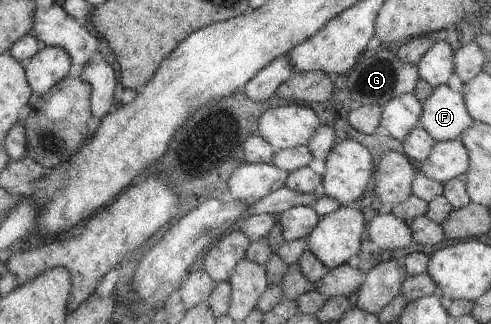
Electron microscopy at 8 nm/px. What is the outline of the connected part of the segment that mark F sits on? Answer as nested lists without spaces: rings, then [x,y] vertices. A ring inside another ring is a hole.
[[[440,85],[421,102],[417,126],[423,128],[433,141],[451,141],[474,121],[468,116],[461,92]]]

